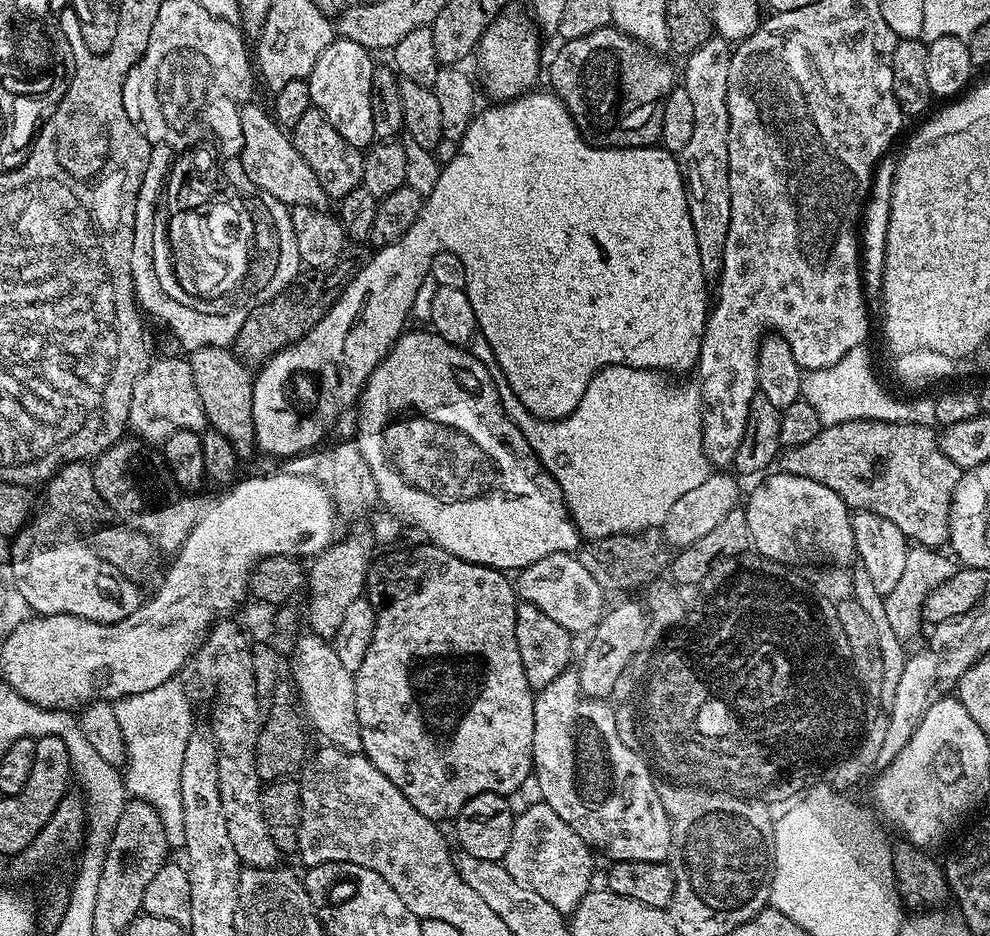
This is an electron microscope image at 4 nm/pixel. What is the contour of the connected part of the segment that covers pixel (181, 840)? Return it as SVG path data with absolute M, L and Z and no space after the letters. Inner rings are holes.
M171 680L146 690L143 694L123 696L113 703L116 721L121 730L121 736L126 746L126 767L123 773L127 793L135 799L140 799L154 806L162 820L166 840L171 849L183 849L185 844L185 807L182 801L182 765L186 754L187 743L196 730L194 724L194 708L192 701L185 694L179 681Z

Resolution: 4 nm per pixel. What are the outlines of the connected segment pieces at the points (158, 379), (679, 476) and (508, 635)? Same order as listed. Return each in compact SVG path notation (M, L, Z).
M180 356L153 359L148 369L136 377L134 394L130 394L128 428L133 437L153 446L163 445L170 438L170 434L183 428L191 432L205 431L202 402L198 398L198 389L194 387L194 374L187 359Z
M612 364L597 372L582 394L582 402L561 420L543 420L535 416L513 394L511 388L500 388L500 400L506 414L530 442L542 466L558 482L564 501L576 528L585 541L607 536L644 534L647 528L659 529L670 508L695 487L702 485L710 473L710 465L702 446L704 414L700 393L695 387L668 384L669 377L650 368L631 368Z
M431 542L420 543L424 544L418 545L417 548L408 548L405 552L392 552L389 556L382 557L381 560L379 557L368 569L366 599L371 602L372 609L376 611L376 625L374 626L374 634L370 638L370 646L366 650L366 658L362 658L362 666L354 674L356 677L356 721L360 727L360 747L363 755L368 757L368 761L378 770L382 770L382 774L386 774L386 778L390 778L390 782L394 782L394 786L398 786L398 790L402 790L402 794L406 794L406 798L410 798L410 806L414 806L414 810L418 810L418 814L426 814L426 818L437 822L445 822L444 820L451 821L462 810L462 806L466 806L466 802L478 794L493 792L499 796L511 797L512 792L518 791L527 780L529 783L534 772L532 751L534 750L534 706L536 701L533 688L526 682L526 670L522 670L522 654L518 654L518 638L514 634L518 597L513 581L499 568L487 568L481 564L466 562Z

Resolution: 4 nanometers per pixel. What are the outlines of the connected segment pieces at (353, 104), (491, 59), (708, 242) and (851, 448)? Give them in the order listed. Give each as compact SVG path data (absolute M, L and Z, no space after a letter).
M343 38L333 39L326 50L322 50L322 58L314 62L314 70L307 78L312 107L321 114L350 142L350 146L361 150L367 149L376 140L374 132L374 114L370 114L370 82L374 61L373 53L367 48L358 46L358 42L350 42Z
M501 14L497 16L495 22L491 26L485 30L482 34L482 38L480 39L480 43L478 45L478 57L480 56L480 76L484 79L484 88L489 92L493 97L491 98L496 102L503 102L506 100L515 100L517 96L522 96L526 92L533 91L537 87L536 79L541 79L542 76L542 68L540 72L540 36L541 33L538 31L537 25L533 23L531 19L523 20L520 16L508 16L509 14Z
M714 34L698 50L687 53L682 68L682 86L694 105L694 134L686 150L678 153L688 195L690 222L694 222L694 238L698 238L698 258L702 258L704 277L709 282L720 275L722 254L726 250L726 234L730 234L730 174L728 173L728 131L730 114L726 102L726 82L730 74L732 48L727 40Z
M855 420L821 427L811 442L803 446L784 448L778 460L779 471L798 474L798 478L814 478L822 486L830 486L838 498L848 503L849 509L873 512L894 522L898 530L919 547L940 550L950 540L952 495L960 481L961 469L946 458L940 449L937 433L913 422L887 424L881 420Z

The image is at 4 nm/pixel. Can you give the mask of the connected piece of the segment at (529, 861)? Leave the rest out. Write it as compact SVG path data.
M535 802L524 813L516 816L510 834L510 846L503 858L505 870L522 886L542 894L550 906L562 913L571 914L582 902L582 898L593 887L592 856L593 849L588 847L550 806Z

